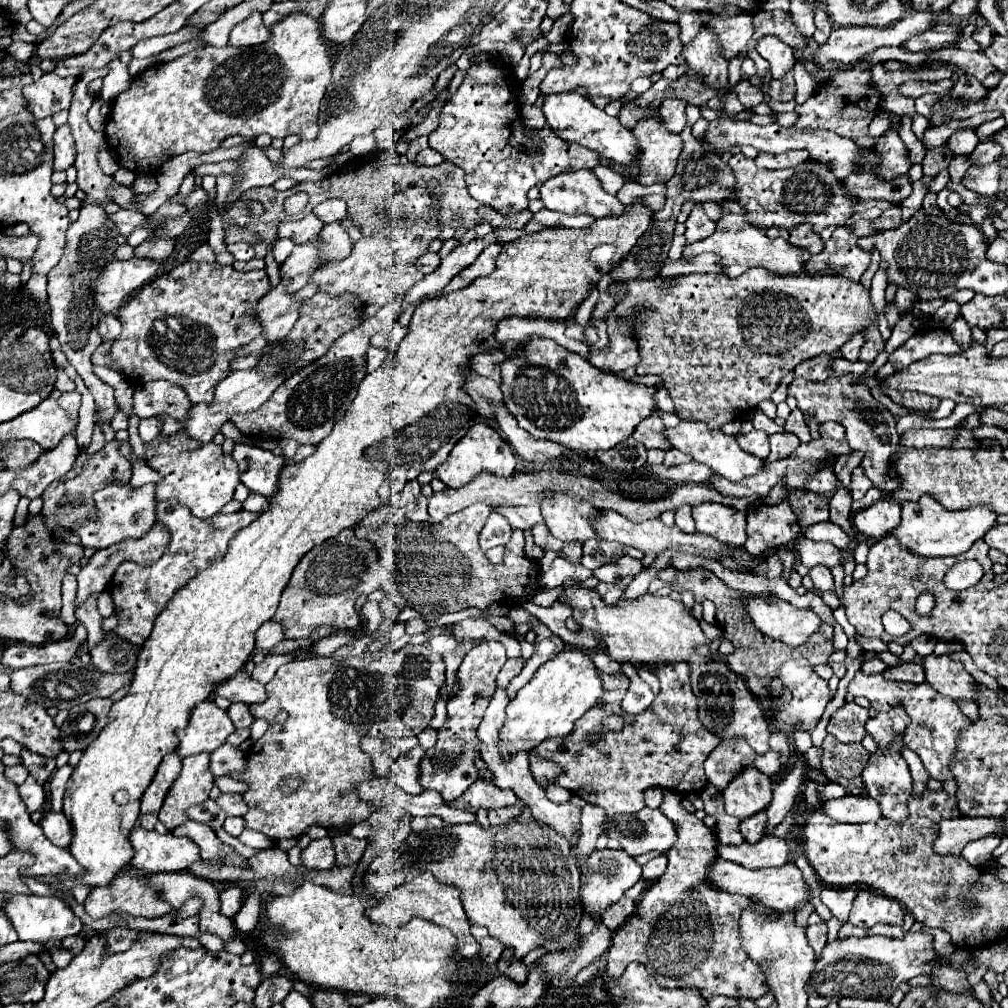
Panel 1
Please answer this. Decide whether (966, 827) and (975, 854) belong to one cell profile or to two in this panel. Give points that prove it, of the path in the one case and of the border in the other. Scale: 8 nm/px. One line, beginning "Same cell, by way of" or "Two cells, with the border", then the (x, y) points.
Two cells, with the border (961, 855), (963, 849), (969, 843), (972, 843), (976, 840), (981, 840), (983, 837), (986, 836), (1001, 835)

